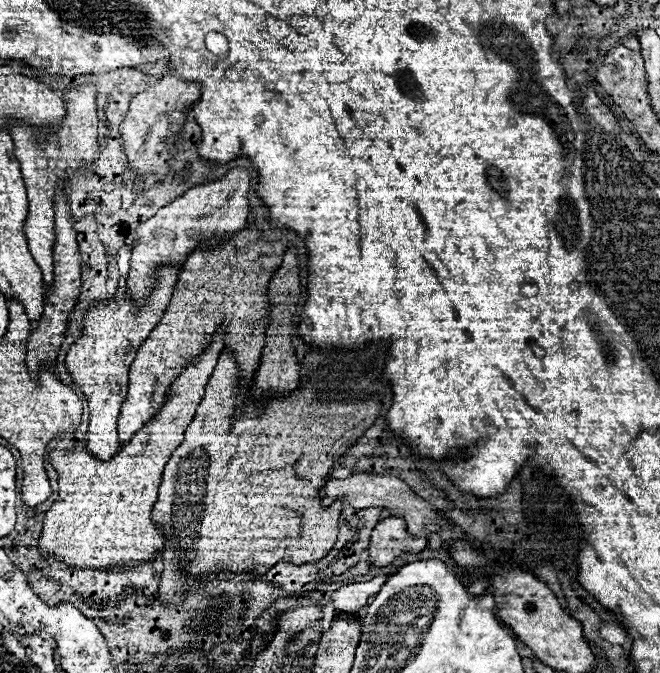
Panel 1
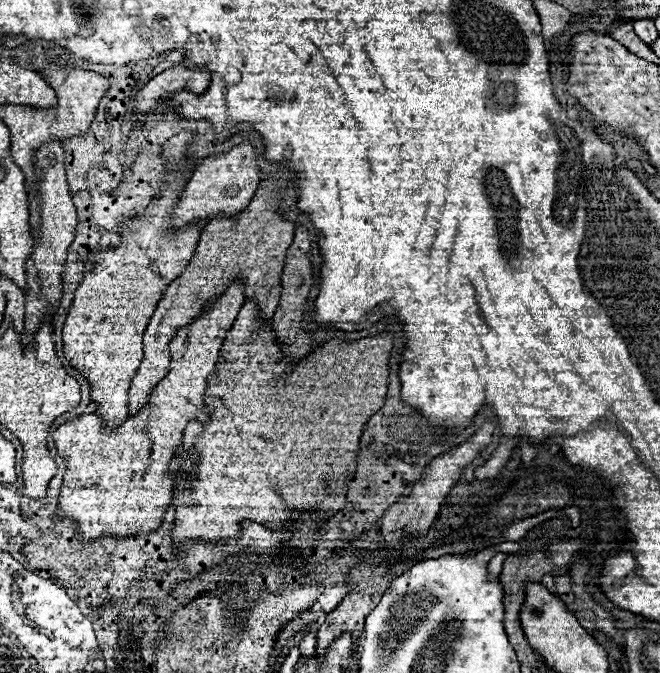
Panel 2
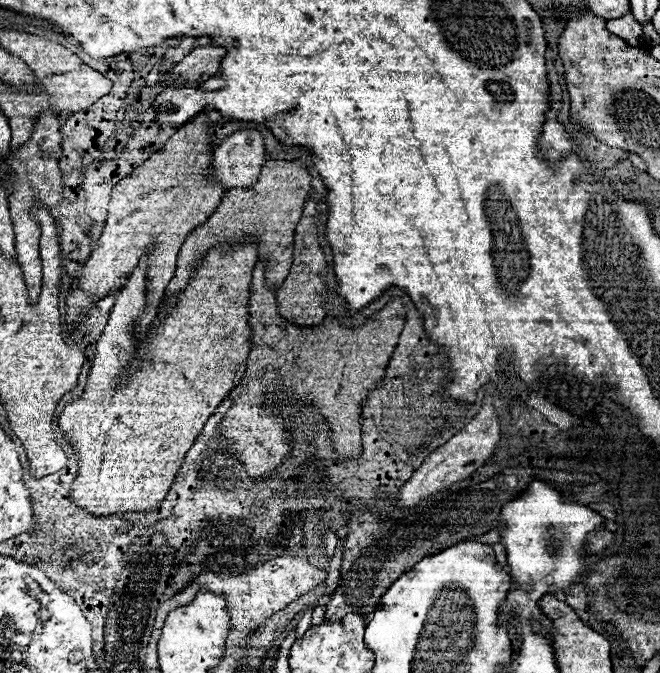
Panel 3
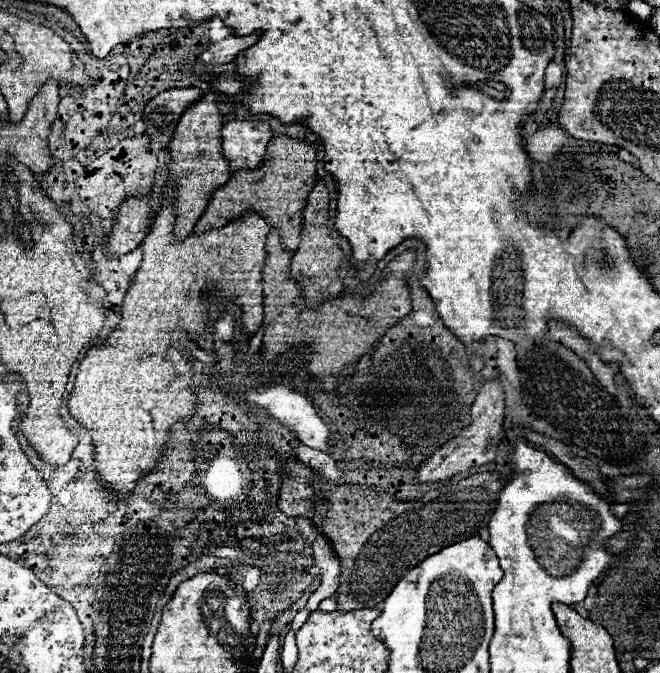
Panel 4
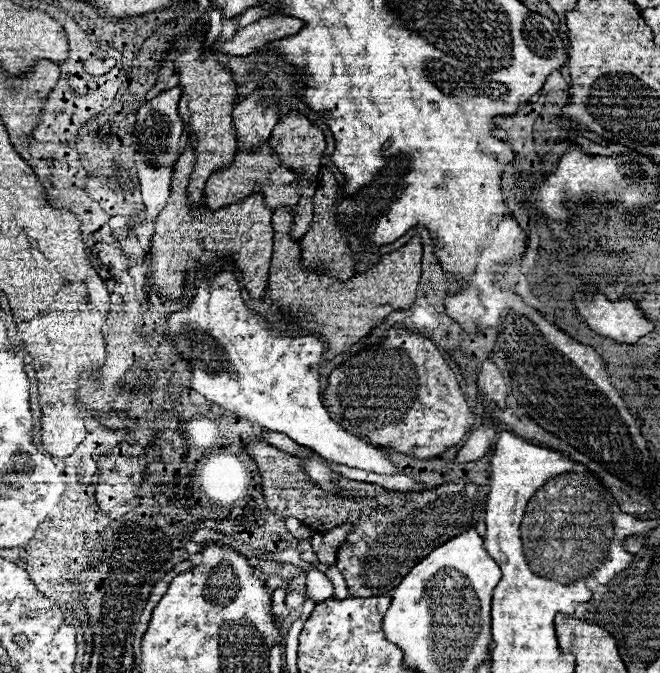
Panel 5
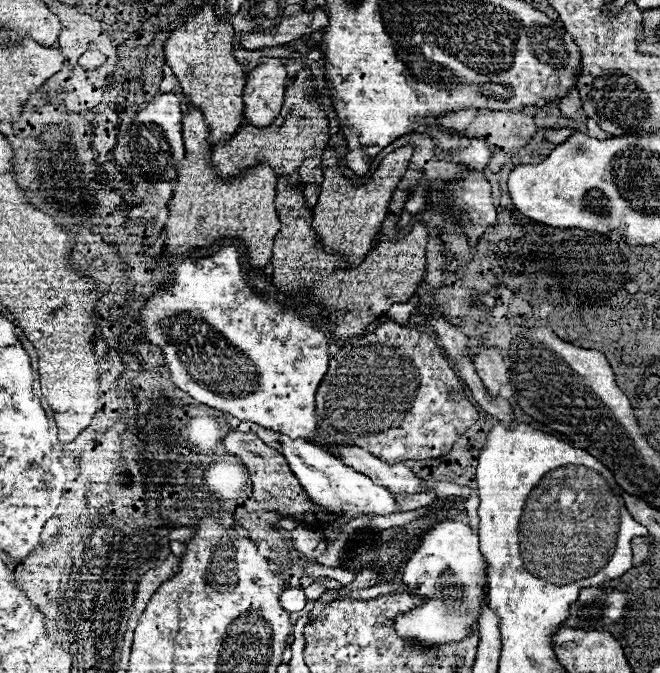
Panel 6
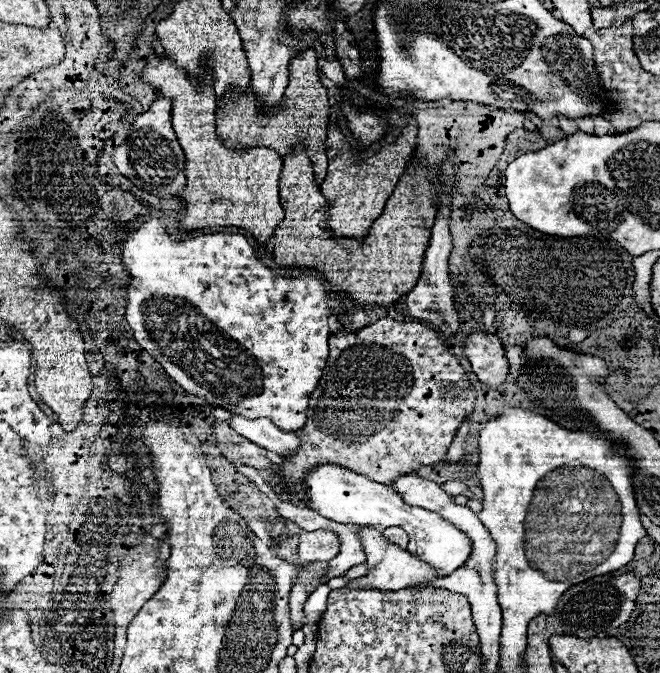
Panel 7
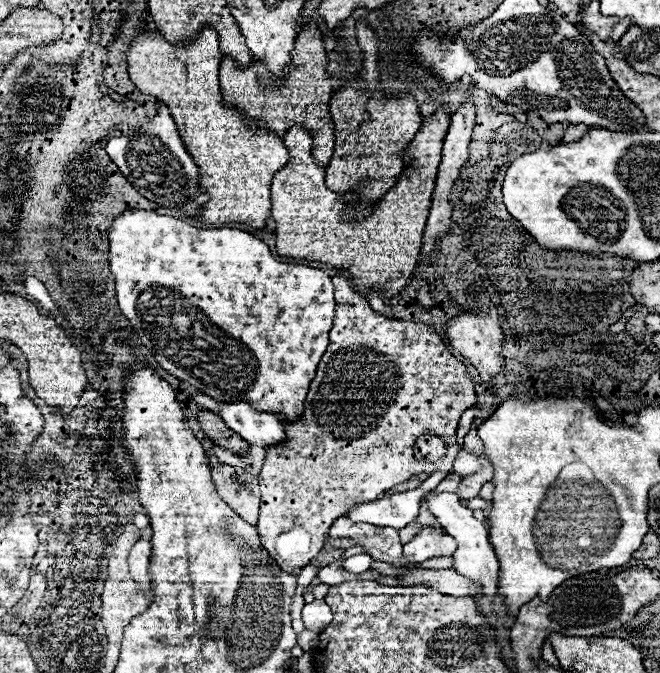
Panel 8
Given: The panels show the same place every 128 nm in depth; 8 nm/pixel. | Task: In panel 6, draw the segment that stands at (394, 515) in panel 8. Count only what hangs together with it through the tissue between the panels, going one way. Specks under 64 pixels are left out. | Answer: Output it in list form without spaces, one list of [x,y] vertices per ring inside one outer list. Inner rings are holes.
[[[280,434],[280,444],[282,444],[282,454],[286,456],[286,460],[288,460],[292,472],[296,474],[296,478],[300,480],[302,488],[306,488],[308,496],[312,496],[312,500],[316,500],[316,504],[328,508],[328,512],[340,514],[340,518],[344,518],[344,516],[360,518],[368,512],[370,512],[368,516],[386,516],[386,514],[398,512],[394,496],[384,486],[378,486],[368,476],[344,466],[336,458],[332,458],[326,450],[322,450],[306,440],[292,440],[284,434]],[[466,522],[434,524],[424,532],[420,546],[410,556],[402,572],[402,584],[408,586],[406,592],[426,600],[418,608],[394,618],[396,634],[428,648],[440,648],[468,638],[478,630],[480,606],[488,586],[488,562],[478,550],[478,534]]]

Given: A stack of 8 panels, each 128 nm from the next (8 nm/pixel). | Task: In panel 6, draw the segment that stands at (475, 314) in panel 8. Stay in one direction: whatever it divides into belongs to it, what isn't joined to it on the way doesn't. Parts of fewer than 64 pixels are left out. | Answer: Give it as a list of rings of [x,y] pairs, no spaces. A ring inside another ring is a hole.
[[[478,348],[474,354],[474,366],[492,396],[498,396],[500,388],[508,382],[508,366],[503,362],[498,348]]]

